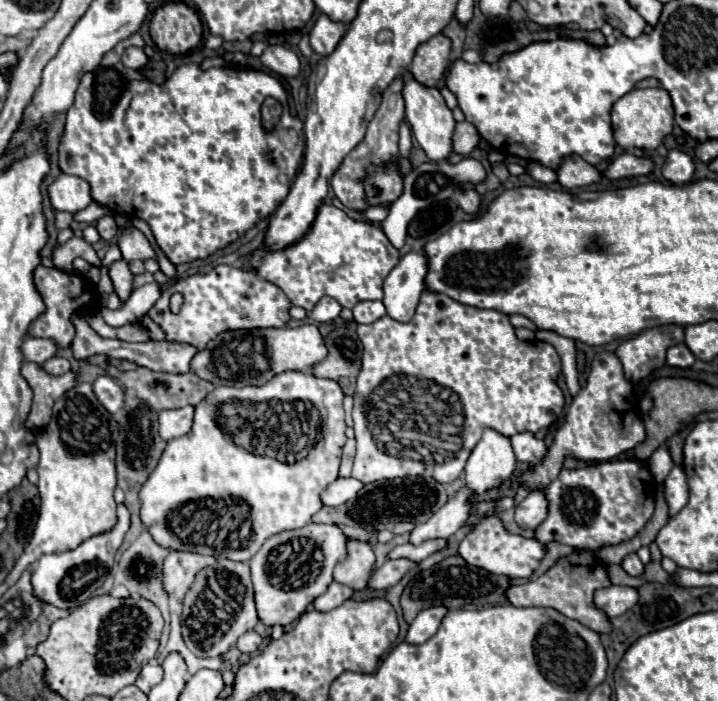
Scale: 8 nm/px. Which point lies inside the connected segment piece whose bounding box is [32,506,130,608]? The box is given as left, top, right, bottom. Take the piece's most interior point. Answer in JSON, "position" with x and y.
{"position":[67,579]}

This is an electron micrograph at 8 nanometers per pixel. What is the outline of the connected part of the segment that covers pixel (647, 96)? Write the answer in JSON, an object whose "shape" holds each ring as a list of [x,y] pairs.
{"shape":[[[636,88],[622,96],[614,106],[612,106],[612,130],[614,130],[614,140],[620,148],[642,148],[642,150],[656,150],[666,134],[672,132],[674,126],[674,108],[668,92],[664,88]]]}

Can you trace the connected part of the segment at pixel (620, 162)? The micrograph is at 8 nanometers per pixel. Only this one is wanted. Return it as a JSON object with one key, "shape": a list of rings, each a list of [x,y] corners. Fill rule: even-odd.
{"shape":[[[620,154],[610,162],[610,166],[606,166],[606,170],[602,174],[608,180],[620,180],[620,178],[648,174],[652,170],[652,166],[654,164],[646,158],[636,158],[632,154]]]}

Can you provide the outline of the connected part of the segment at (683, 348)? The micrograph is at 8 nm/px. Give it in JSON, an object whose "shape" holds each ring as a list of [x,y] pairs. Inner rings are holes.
{"shape":[[[676,344],[668,350],[668,364],[676,368],[690,368],[694,364],[694,356],[686,344]]]}

